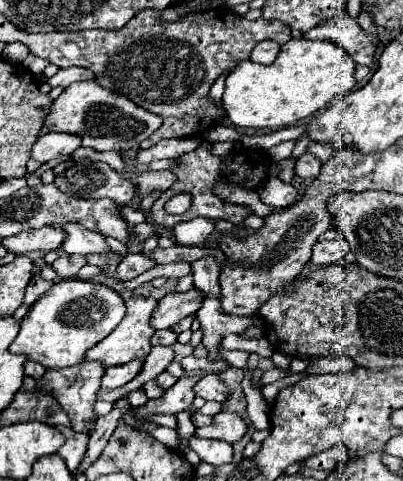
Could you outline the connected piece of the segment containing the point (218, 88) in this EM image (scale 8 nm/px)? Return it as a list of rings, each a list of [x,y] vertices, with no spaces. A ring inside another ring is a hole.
[[[223,73],[212,85],[209,96],[212,98],[213,102],[217,107],[222,107],[222,94],[224,93],[225,89],[225,80],[227,77],[227,73]]]

